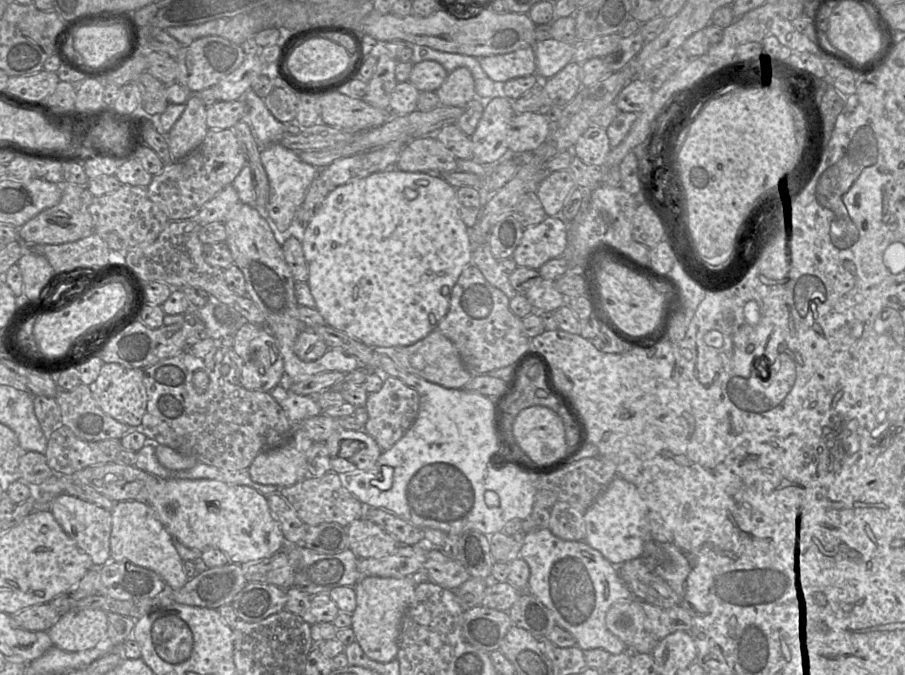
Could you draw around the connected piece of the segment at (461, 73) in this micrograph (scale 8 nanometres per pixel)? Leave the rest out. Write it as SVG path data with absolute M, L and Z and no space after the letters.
M457 68L449 72L435 92L442 106L467 106L476 98L475 82L467 68Z

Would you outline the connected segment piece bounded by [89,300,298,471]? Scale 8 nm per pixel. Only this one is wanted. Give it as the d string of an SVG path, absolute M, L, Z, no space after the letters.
M211 300L203 307L192 308L195 317L205 326L205 338L217 341L216 346L205 357L197 358L182 352L144 369L105 363L99 376L89 387L98 405L106 414L132 428L139 428L150 443L167 446L181 455L194 458L196 463L238 471L248 469L260 453L288 442L298 425L289 420L285 411L269 392L247 390L241 385L240 358L231 347L218 343L233 338L245 322L239 317L218 320L214 314L216 303Z

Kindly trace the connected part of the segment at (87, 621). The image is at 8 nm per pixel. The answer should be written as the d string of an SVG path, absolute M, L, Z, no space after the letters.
M71 609L60 615L47 631L52 646L66 652L95 647L106 634L107 612L100 609Z

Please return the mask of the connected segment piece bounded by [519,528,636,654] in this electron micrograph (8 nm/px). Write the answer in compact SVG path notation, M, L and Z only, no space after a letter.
M547 528L538 529L525 535L519 557L528 564L530 569L526 591L551 611L556 626L568 631L574 637L576 646L583 651L600 648L610 654L627 651L626 645L613 635L605 624L605 616L611 605L636 598L620 577L618 567L611 564L599 551L589 546L585 541L560 539Z

